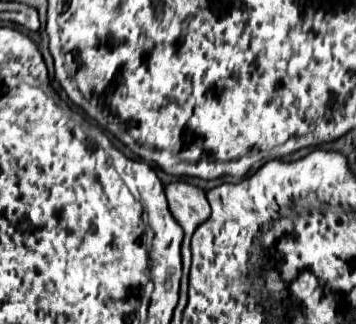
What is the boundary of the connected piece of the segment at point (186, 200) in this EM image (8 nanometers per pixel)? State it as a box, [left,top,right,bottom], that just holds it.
[166,182,210,262]

